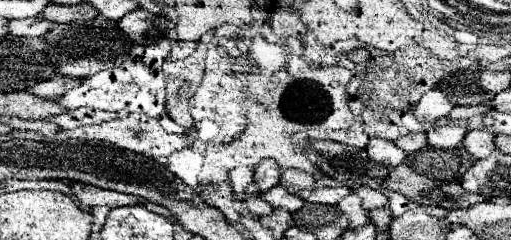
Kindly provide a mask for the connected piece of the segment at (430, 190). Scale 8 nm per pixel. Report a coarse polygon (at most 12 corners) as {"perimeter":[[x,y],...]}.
{"perimeter":[[406,163],[380,185],[416,205],[470,207],[486,199],[458,181],[432,181]]}

